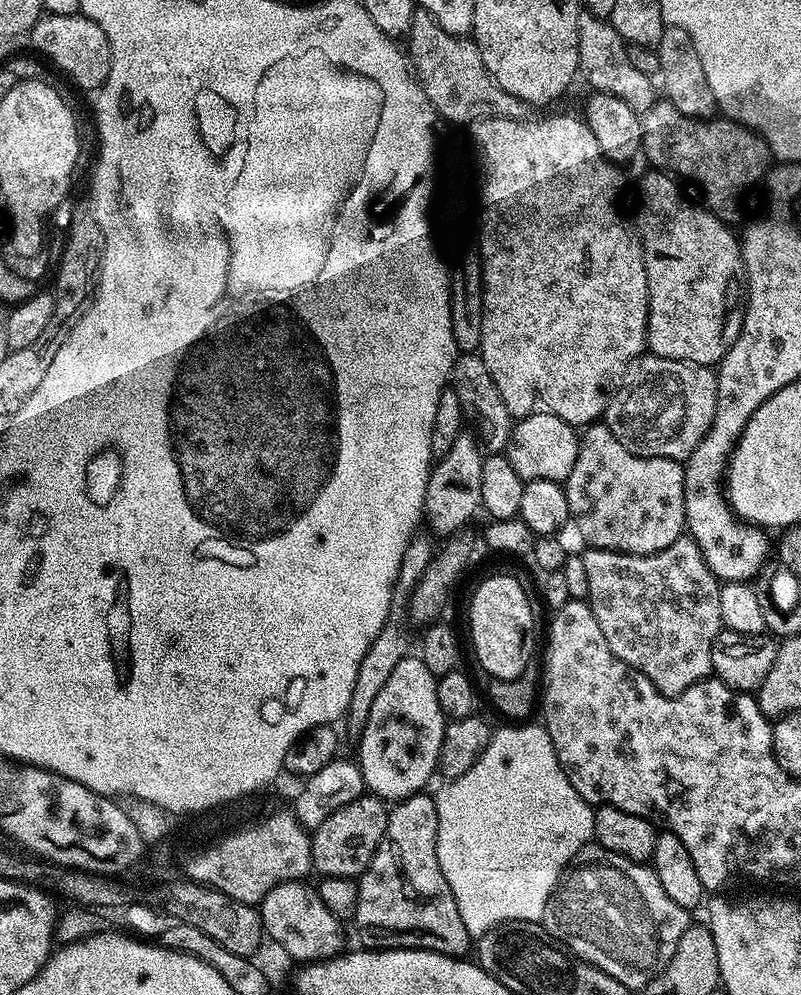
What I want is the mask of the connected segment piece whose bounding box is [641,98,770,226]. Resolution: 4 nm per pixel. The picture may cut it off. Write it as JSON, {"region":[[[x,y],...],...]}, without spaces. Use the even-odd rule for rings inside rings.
{"region":[[[666,98],[657,99],[650,111],[643,113],[641,122],[642,156],[649,160],[653,169],[671,174],[673,177],[685,176],[693,180],[704,191],[703,203],[708,211],[713,212],[725,224],[735,225],[740,216],[740,199],[752,183],[759,181],[770,167],[770,149],[764,137],[753,132],[751,128],[732,118],[697,118],[682,114]]]}

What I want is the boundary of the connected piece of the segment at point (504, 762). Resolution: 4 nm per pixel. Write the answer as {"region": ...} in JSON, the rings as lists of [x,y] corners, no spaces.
{"region":[[[520,722],[515,726],[508,726],[512,728],[496,728],[492,734],[492,740],[486,746],[486,750],[478,758],[478,762],[474,762],[474,766],[470,770],[466,770],[466,774],[462,774],[458,778],[441,783],[440,793],[435,793],[434,799],[436,802],[436,809],[438,810],[438,830],[436,831],[436,853],[438,854],[438,866],[442,866],[442,874],[446,878],[446,882],[450,886],[450,894],[454,894],[454,902],[458,902],[458,914],[462,914],[462,922],[466,922],[466,930],[469,937],[478,938],[482,934],[486,934],[486,930],[490,930],[494,926],[504,924],[507,920],[535,920],[537,922],[543,921],[544,911],[546,910],[546,902],[550,898],[550,894],[556,890],[556,884],[559,882],[561,876],[564,875],[565,868],[571,864],[572,860],[578,854],[578,850],[582,850],[586,845],[593,843],[594,840],[594,808],[593,805],[586,803],[580,797],[578,790],[574,790],[574,786],[570,786],[570,778],[566,778],[566,774],[562,770],[562,766],[558,762],[558,754],[554,754],[554,742],[550,742],[550,734],[544,728],[543,723],[536,722]]]}

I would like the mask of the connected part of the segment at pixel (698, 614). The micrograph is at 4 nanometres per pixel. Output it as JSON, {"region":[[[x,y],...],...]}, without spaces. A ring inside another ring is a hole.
{"region":[[[685,534],[666,550],[649,556],[631,556],[629,552],[607,552],[604,548],[585,547],[579,553],[586,569],[586,603],[592,607],[594,622],[598,622],[613,654],[627,664],[632,672],[641,672],[663,696],[677,696],[700,680],[713,675],[711,648],[722,631],[722,609],[718,603],[721,581],[708,569],[702,552]]]}

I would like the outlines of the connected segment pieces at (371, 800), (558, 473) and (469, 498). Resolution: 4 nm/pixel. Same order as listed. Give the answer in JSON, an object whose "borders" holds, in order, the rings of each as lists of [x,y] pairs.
{"borders":[[[[375,794],[359,796],[354,802],[342,806],[342,810],[334,810],[334,814],[311,833],[313,869],[317,873],[320,871],[321,877],[363,876],[382,842],[388,814],[385,801]]],[[[535,412],[515,421],[512,436],[508,440],[506,455],[510,466],[526,482],[529,480],[554,480],[563,482],[574,470],[574,458],[578,458],[578,432],[573,425],[567,424],[549,412]]],[[[462,434],[454,442],[450,452],[440,460],[435,461],[432,473],[428,476],[423,519],[432,516],[432,520],[427,524],[427,527],[436,524],[436,528],[440,528],[436,536],[447,538],[452,535],[448,528],[453,528],[455,533],[461,531],[467,525],[464,523],[475,512],[479,513],[481,511],[481,498],[482,453],[471,435]]]]}

